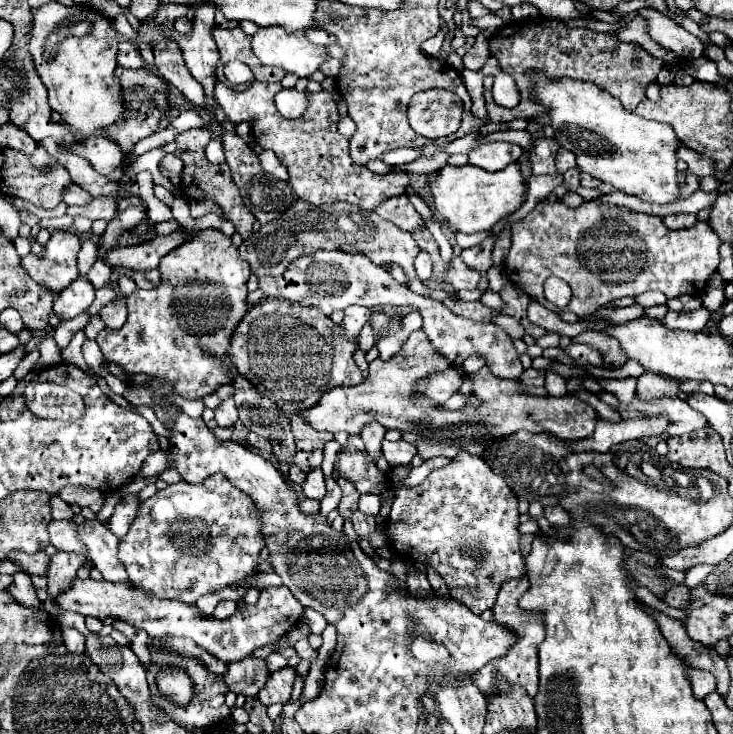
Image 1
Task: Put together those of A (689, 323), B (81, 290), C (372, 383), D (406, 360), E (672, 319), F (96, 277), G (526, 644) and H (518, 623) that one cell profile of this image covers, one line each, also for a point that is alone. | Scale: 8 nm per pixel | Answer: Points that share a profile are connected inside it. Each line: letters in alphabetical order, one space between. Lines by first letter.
A E
B
C D
F
G H

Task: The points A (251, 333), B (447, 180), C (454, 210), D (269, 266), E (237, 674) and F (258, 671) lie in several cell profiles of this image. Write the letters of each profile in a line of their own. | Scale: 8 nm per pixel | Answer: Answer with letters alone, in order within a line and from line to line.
A
B C
D
E F

